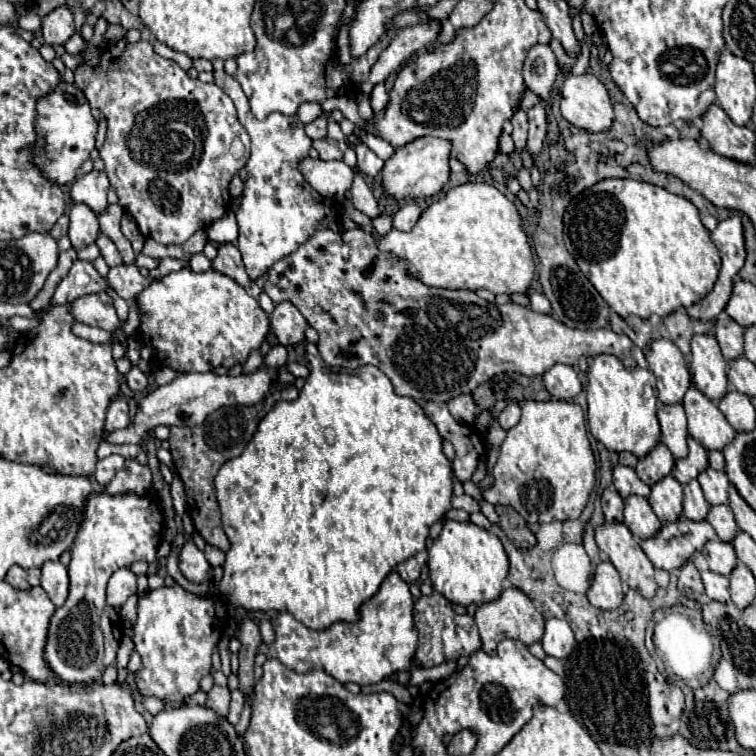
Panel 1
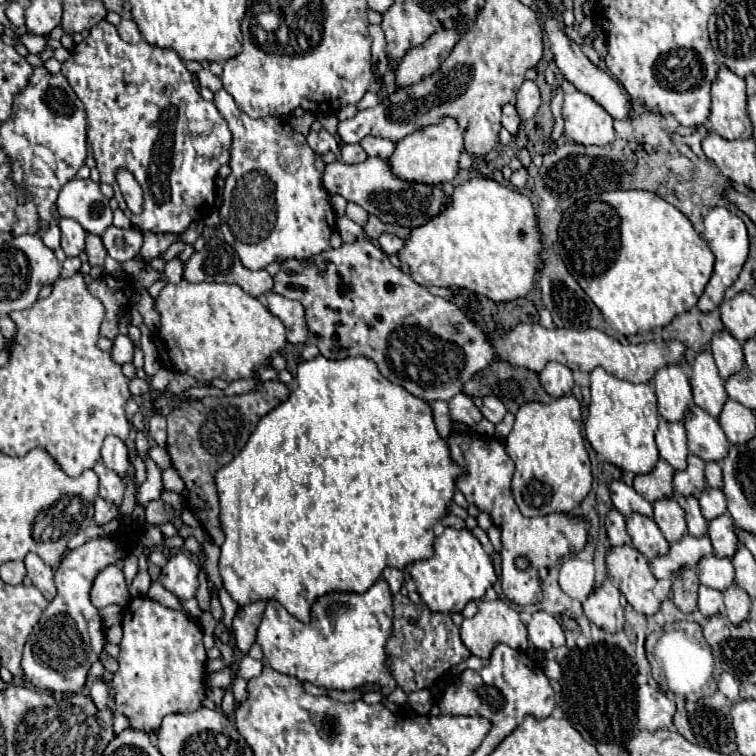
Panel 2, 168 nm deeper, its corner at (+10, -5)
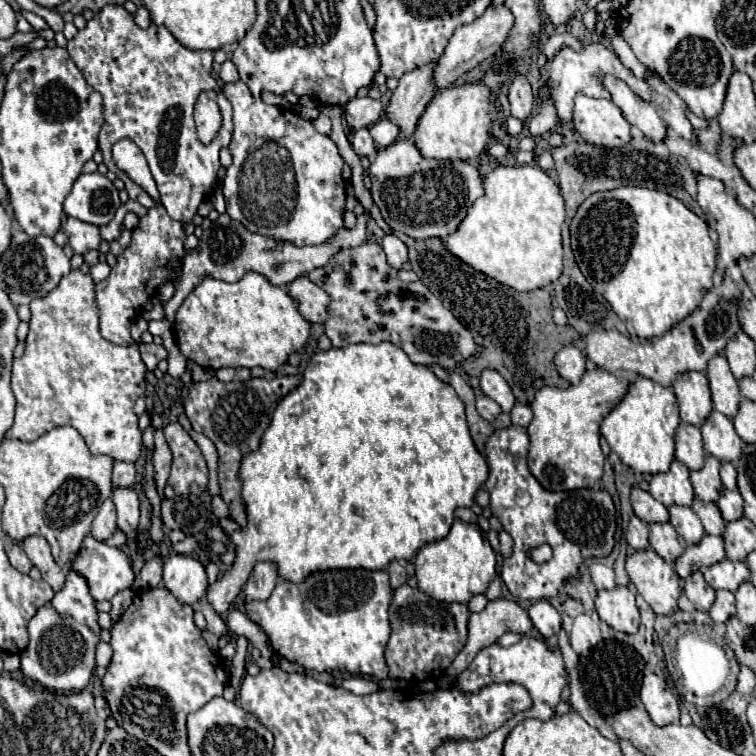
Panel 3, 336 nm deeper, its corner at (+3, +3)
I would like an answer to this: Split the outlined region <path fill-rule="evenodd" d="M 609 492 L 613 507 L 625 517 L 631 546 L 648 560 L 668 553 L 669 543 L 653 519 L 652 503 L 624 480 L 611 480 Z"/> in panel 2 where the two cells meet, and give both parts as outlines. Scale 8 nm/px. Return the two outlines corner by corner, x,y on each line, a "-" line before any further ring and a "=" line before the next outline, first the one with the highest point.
622,479
611,480
609,492
613,507
616,507
622,516
627,517
636,512
653,518
652,503
638,494
633,485
628,486
=
633,512
625,521
631,546
648,560
668,553
669,543
653,518

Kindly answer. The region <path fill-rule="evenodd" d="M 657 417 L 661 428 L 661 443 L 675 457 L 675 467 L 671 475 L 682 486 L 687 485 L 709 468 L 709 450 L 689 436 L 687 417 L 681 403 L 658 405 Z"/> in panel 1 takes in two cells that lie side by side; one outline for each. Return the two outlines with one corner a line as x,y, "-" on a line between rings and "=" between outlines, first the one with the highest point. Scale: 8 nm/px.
681,403
672,405
660,404
657,408
657,417
661,428
661,443
670,449
675,459
683,459
689,452
687,439
687,417
=
689,436
687,439
687,446
689,452
683,459
675,459
675,467
671,475
675,477
682,486
690,483
690,480
697,479
700,474
709,468
708,453
703,445
697,443
693,437

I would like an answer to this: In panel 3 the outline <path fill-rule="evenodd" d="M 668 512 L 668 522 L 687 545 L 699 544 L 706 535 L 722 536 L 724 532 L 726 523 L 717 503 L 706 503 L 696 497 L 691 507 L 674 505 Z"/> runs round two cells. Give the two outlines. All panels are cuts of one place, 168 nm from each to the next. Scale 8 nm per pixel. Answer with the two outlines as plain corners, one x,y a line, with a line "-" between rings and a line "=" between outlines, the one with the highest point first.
696,497
690,508
701,519
706,535
722,536
726,523
717,503
706,503
=
674,505
668,508
668,512
670,514
668,522
687,541
687,545
699,544
706,536
701,519
690,507

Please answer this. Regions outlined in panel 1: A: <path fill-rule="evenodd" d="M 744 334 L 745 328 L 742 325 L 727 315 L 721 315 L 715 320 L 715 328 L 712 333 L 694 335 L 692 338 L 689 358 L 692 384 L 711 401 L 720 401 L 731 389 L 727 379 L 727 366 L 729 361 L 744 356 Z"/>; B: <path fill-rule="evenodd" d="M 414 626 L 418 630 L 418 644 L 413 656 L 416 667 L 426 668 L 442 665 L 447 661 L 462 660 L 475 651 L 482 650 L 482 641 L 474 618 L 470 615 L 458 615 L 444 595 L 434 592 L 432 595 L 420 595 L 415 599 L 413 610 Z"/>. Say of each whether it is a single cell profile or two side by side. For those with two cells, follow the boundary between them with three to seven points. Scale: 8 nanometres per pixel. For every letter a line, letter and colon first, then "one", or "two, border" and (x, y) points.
A: two, border (712, 332), (720, 352), (727, 362)
B: one

